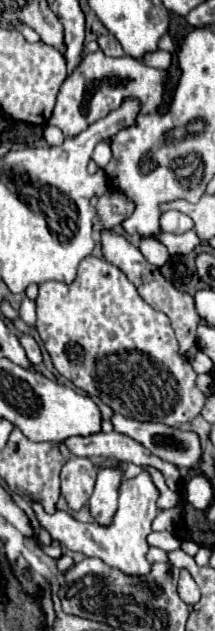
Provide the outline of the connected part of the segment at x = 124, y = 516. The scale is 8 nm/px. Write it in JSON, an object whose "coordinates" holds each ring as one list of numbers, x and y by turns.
{"coordinates":[[146,472,138,474,132,480,124,480,124,484,120,488,120,508,118,508,118,512,116,512,116,516,108,528,94,524,94,522,92,524,78,522,64,510,56,510,54,514,48,514,42,508,42,504,36,500,32,500,30,504,32,504,32,510,34,510,40,526,50,532,52,540,60,542,68,550,80,552,84,556,100,558,108,566,114,566,114,568,122,570,124,574,136,576,136,574,148,574,150,572,150,564,146,560,146,552,148,552,146,536,150,534,150,524,152,524,154,516,158,514,156,498,158,498,158,492,156,492,156,488,154,488,154,484]]}

